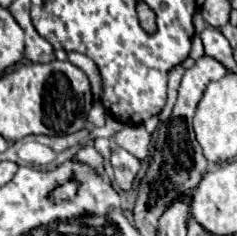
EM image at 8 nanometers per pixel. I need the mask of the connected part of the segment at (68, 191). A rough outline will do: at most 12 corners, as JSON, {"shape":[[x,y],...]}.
{"shape":[[76,181],[58,187],[52,197],[68,199],[76,193]]}

